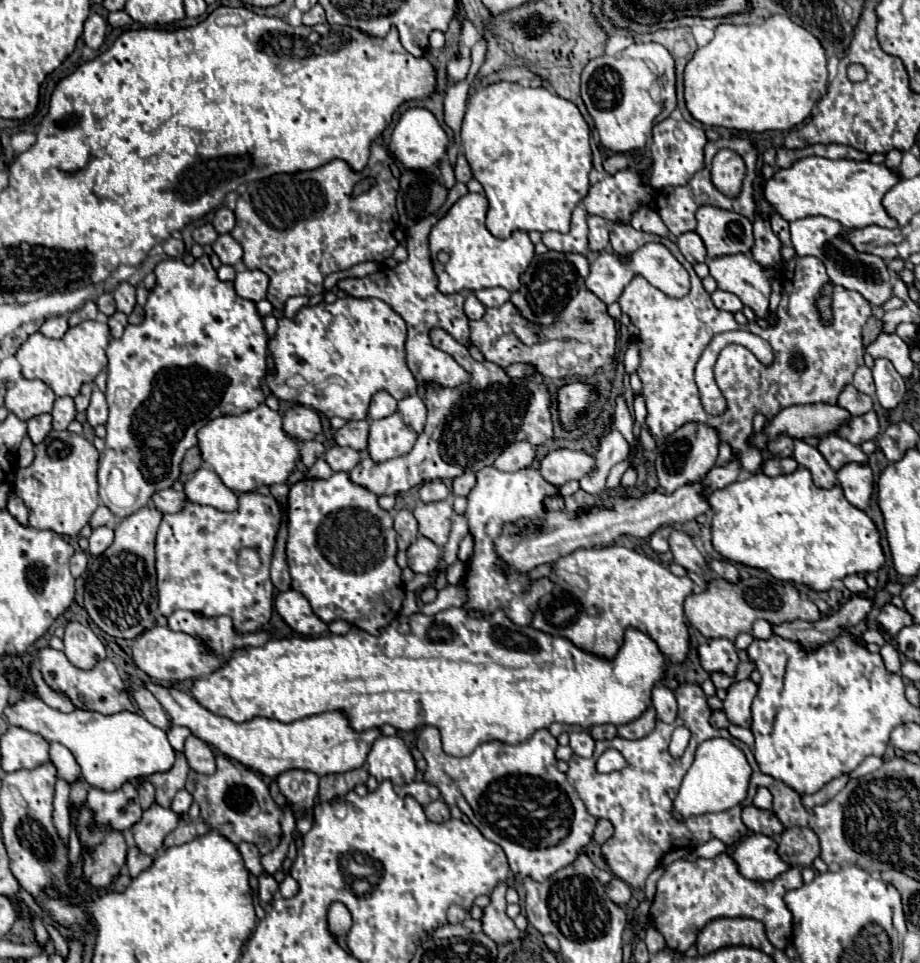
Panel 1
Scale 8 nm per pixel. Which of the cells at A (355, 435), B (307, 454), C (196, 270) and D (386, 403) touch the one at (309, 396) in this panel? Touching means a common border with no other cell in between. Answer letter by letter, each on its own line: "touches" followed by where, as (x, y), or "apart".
A: touches (356, 420)
B: apart
C: touches (266, 382)
D: touches (378, 391)

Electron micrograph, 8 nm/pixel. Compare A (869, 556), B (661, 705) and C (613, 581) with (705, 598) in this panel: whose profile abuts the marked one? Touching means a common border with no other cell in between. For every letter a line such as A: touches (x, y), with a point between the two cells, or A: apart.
A: touches (787, 582)
B: apart
C: touches (683, 607)

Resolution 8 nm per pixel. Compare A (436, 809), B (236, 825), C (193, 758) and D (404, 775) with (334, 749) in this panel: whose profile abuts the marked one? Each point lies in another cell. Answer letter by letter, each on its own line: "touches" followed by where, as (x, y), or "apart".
A: apart
B: touches (242, 765)
C: touches (203, 740)
D: touches (371, 749)

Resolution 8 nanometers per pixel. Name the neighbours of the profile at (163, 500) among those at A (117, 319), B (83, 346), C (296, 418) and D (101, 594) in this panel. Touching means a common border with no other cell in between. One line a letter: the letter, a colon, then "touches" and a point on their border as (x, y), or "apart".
A: apart
B: apart
C: apart
D: touches (156, 509)

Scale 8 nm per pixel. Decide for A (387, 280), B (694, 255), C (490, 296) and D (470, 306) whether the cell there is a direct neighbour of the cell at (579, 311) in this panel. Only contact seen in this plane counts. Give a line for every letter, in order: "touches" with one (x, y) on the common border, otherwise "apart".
A: touches (469, 332)
B: apart
C: touches (498, 305)
D: touches (480, 317)

